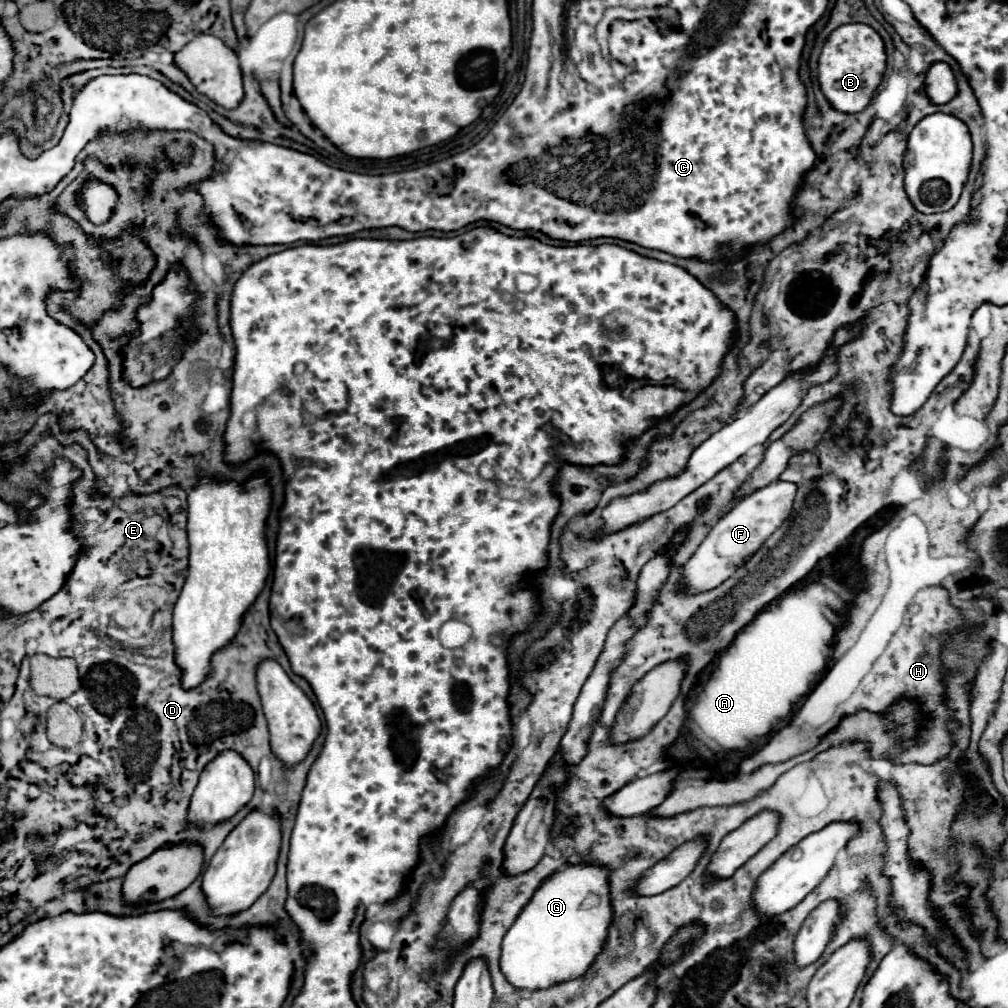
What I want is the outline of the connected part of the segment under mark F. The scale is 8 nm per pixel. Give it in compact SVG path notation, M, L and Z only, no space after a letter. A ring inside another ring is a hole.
M776 480L774 484L768 484L766 488L742 498L734 510L712 528L696 554L688 560L682 572L682 588L688 592L704 592L728 580L742 564L746 564L746 560L750 560L750 556L768 540L768 536L784 524L786 516L790 516L790 508L794 508L796 490L796 484Z

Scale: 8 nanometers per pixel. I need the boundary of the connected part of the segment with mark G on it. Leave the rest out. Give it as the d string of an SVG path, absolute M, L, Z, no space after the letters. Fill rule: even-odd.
M566 864L538 886L502 940L500 968L514 988L546 990L586 974L610 930L610 870Z

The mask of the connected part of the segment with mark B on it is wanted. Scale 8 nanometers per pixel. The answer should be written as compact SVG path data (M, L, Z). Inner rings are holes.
M846 24L826 40L818 60L818 80L832 108L840 112L862 112L874 98L886 72L886 50L880 34L868 24Z

